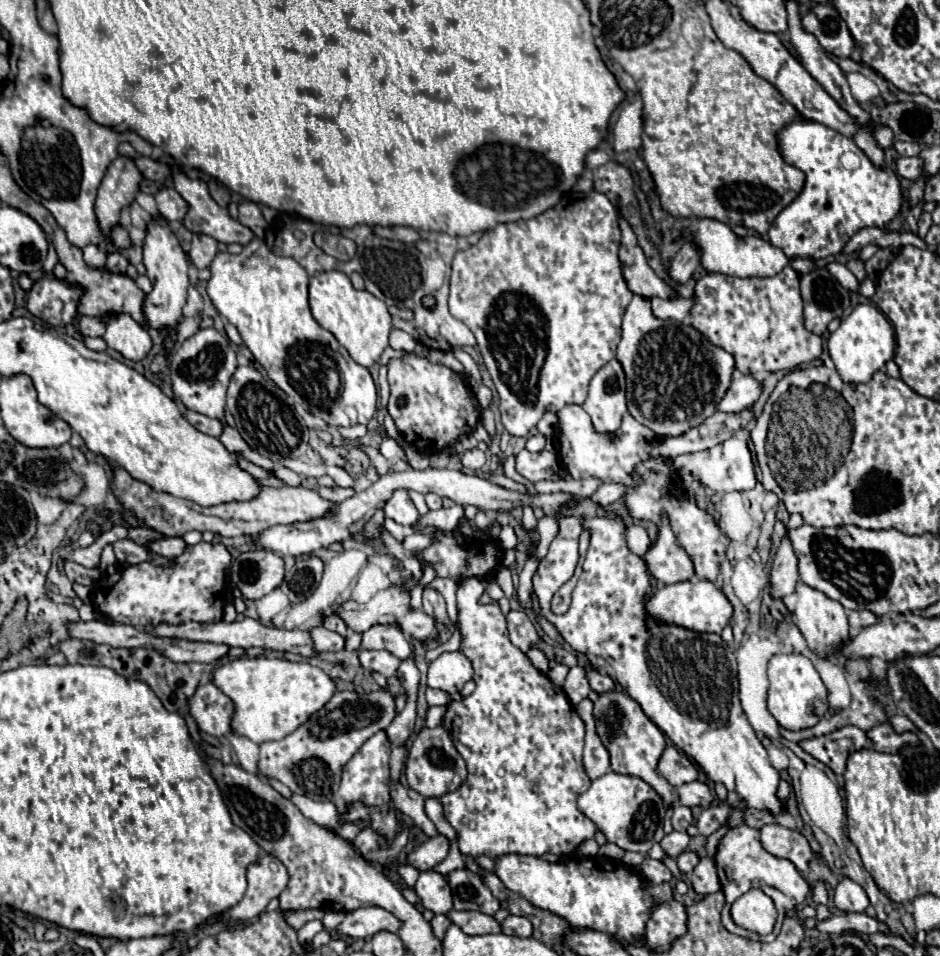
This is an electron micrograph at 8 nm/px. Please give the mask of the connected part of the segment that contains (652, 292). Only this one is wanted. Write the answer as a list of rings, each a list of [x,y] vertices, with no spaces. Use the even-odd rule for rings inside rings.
[[[622,218],[622,244],[620,244],[620,262],[624,266],[624,278],[628,282],[628,288],[644,298],[676,298],[676,292],[672,286],[668,286],[662,278],[654,274],[654,270],[648,266],[646,256],[642,248],[638,246],[636,234],[632,232],[630,224]]]

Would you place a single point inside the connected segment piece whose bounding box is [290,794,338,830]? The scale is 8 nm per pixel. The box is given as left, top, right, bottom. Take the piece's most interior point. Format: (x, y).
(324, 813)

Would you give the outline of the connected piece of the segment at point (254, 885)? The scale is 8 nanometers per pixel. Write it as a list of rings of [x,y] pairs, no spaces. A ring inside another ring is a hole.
[[[262,854],[260,862],[248,868],[248,890],[242,902],[230,908],[224,916],[228,922],[252,922],[266,910],[272,898],[280,896],[288,880],[290,876],[284,864],[280,864],[274,856]]]

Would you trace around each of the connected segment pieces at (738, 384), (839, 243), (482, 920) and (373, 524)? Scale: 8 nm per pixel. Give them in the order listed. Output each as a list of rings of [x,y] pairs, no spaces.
[[[742,376],[732,382],[724,400],[718,404],[720,412],[742,412],[750,408],[762,394],[762,382],[752,376]]]
[[[808,120],[808,122],[792,122],[790,126],[786,126],[778,134],[778,142],[780,142],[780,152],[782,152],[784,160],[788,164],[800,168],[806,174],[806,184],[804,184],[804,190],[800,192],[800,196],[776,216],[776,220],[772,222],[772,226],[768,230],[770,242],[774,246],[782,248],[788,258],[810,256],[814,260],[820,260],[820,258],[834,256],[834,254],[842,252],[846,242],[858,230],[868,228],[868,226],[882,228],[900,214],[904,196],[902,196],[902,186],[900,186],[898,174],[890,166],[886,166],[886,168],[874,166],[870,162],[870,158],[854,144],[852,138],[842,136],[840,132],[836,132],[824,124]]]
[[[448,912],[446,914],[456,926],[460,926],[466,934],[498,934],[502,930],[500,922],[494,916],[482,912]]]
[[[383,509],[376,510],[376,514],[366,522],[366,526],[362,528],[362,536],[366,540],[378,540],[380,538],[380,528],[384,524],[385,514]]]

